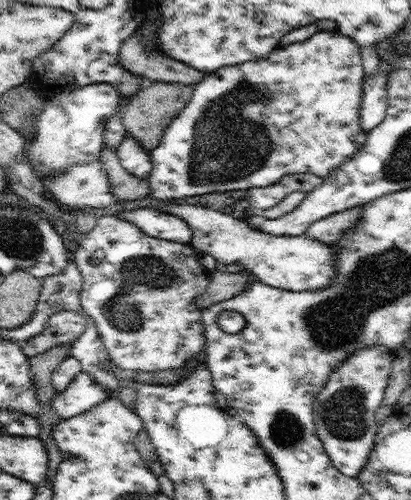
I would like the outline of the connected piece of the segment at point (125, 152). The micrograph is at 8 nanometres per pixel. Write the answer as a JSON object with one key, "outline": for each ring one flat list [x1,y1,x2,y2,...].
{"outline":[[126,132,121,145,116,149,116,154,120,164,131,175,139,179,148,179,153,167,150,154,130,133]]}

